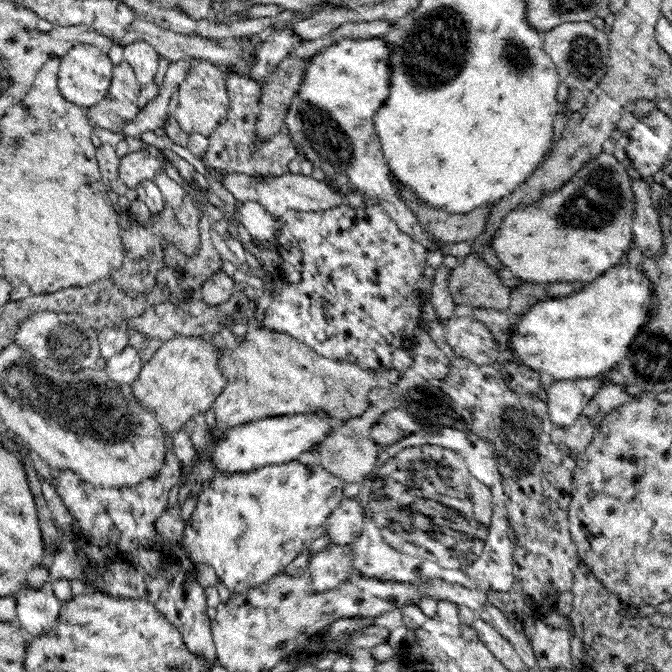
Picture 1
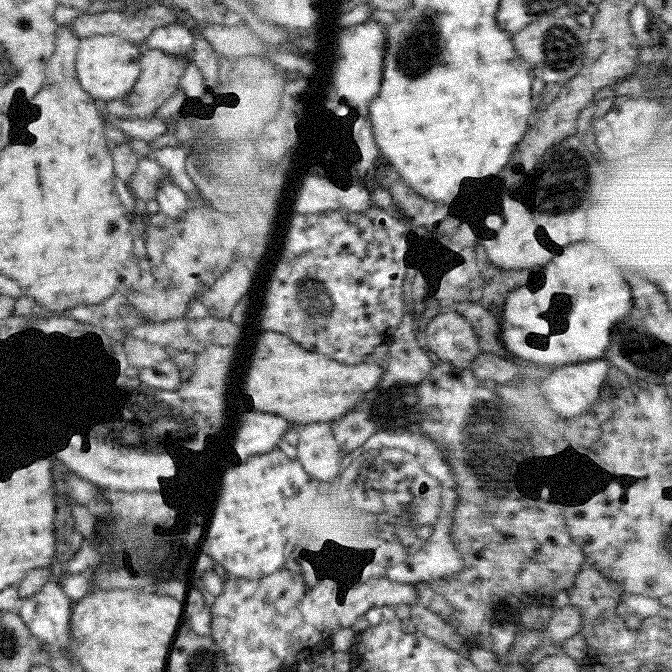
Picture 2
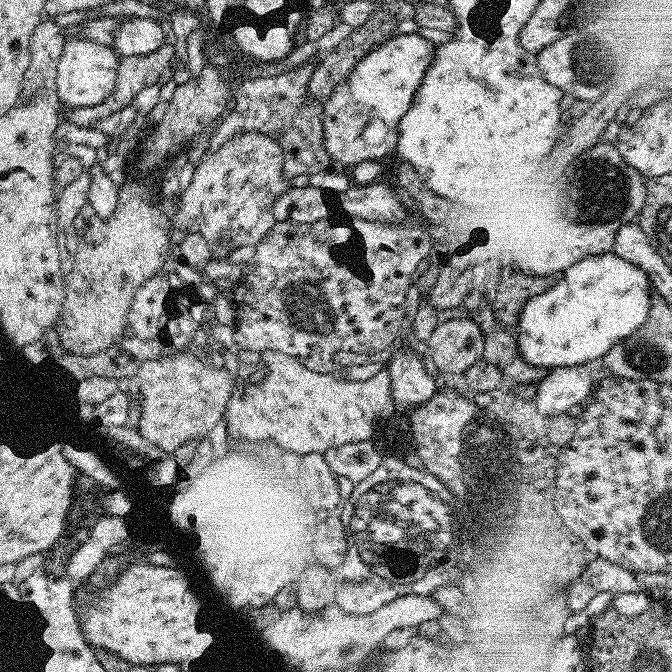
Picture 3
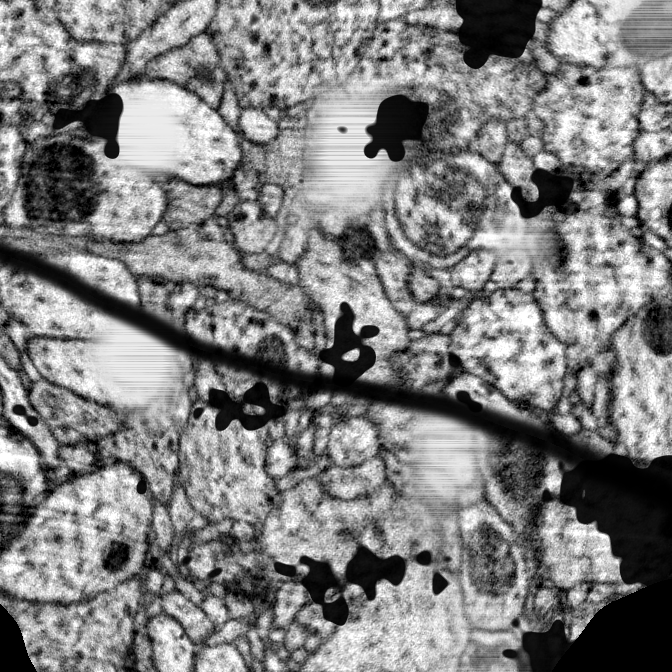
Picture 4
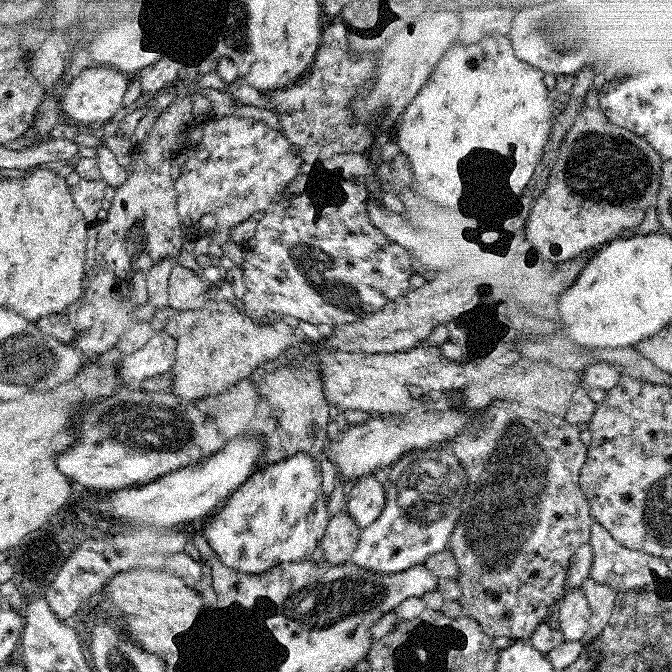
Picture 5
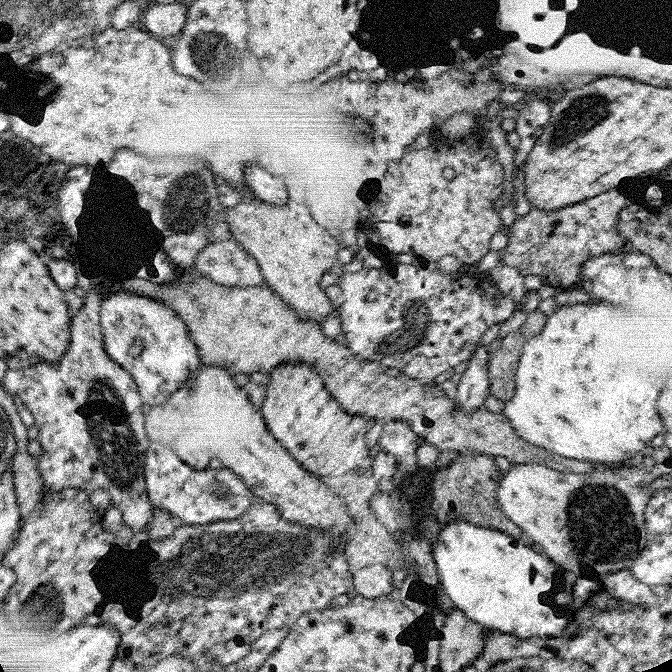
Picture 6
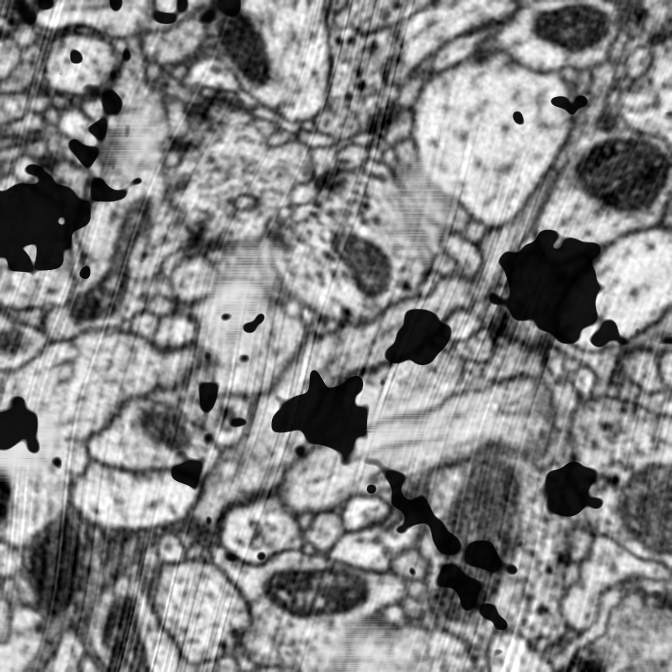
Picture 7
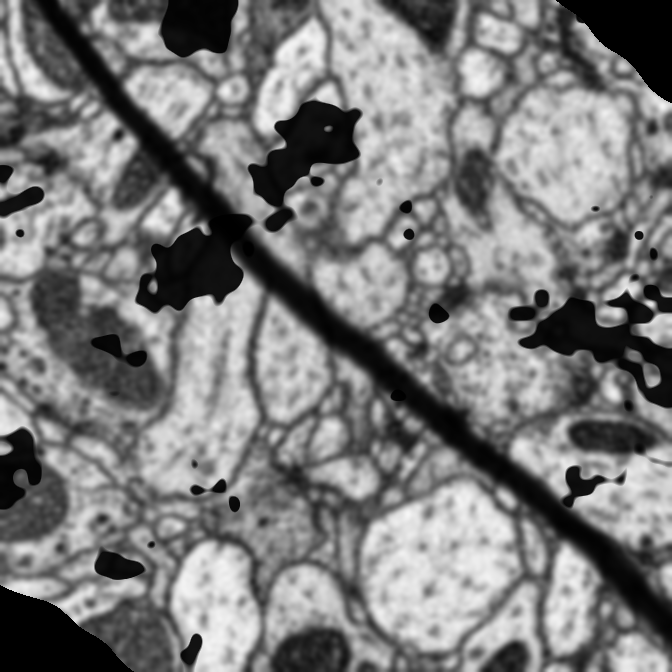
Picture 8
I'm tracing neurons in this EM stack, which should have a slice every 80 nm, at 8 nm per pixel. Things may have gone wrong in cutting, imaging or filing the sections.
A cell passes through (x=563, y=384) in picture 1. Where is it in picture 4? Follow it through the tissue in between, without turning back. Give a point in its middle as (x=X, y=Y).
(x=257, y=126)

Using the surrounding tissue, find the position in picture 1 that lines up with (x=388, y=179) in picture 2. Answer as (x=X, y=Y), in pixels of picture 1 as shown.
(x=391, y=183)

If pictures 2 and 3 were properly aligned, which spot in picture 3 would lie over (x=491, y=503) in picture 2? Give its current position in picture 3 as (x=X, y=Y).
(x=500, y=511)

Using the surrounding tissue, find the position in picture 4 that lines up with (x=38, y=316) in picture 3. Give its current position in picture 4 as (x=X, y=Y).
(x=424, y=576)

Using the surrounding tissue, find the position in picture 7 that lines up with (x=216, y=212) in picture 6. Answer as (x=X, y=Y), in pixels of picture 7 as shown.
(x=175, y=407)

